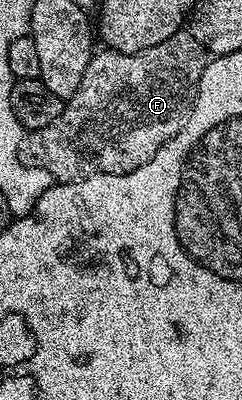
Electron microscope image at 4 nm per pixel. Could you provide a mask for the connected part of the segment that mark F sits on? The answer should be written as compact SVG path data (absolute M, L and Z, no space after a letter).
M180 30L177 34L173 34L173 38L165 38L165 42L157 42L157 46L149 46L149 50L141 50L140 52L112 52L110 50L96 51L91 57L89 66L85 70L85 78L81 78L81 86L77 86L77 94L73 94L70 100L63 105L63 113L53 122L49 122L49 126L34 129L26 137L25 152L27 152L32 161L38 167L49 170L52 177L56 181L68 184L74 180L80 180L86 176L93 174L129 174L133 170L137 170L141 166L145 166L145 162L149 162L157 154L157 150L161 150L161 146L165 146L165 142L169 142L175 135L183 129L185 122L189 122L191 111L195 105L195 95L199 89L201 82L201 74L205 70L209 59L208 51L198 43L191 35L190 31Z

